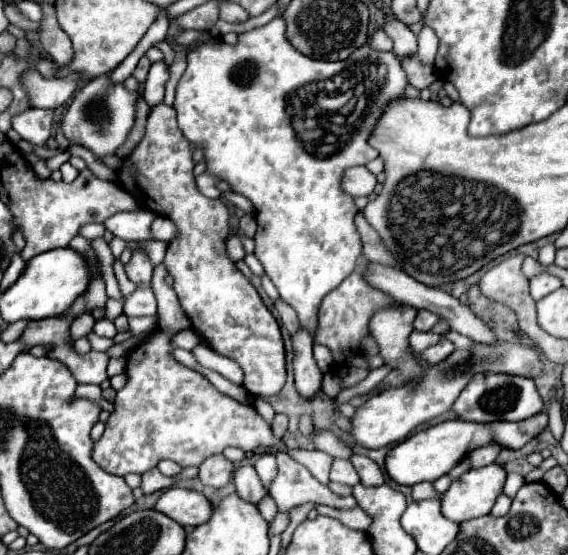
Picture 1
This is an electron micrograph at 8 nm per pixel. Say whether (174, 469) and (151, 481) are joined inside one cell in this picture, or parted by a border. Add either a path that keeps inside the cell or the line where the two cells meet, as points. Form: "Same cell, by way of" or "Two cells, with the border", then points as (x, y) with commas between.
Two cells, with the border (157, 467), (158, 470), (160, 470), (160, 472), (164, 474), (164, 476), (169, 476), (170, 478), (177, 479)

